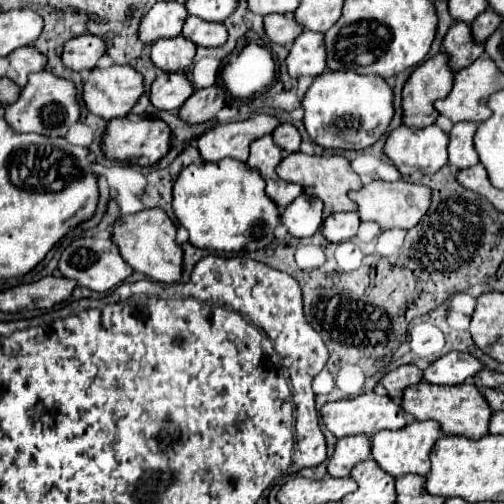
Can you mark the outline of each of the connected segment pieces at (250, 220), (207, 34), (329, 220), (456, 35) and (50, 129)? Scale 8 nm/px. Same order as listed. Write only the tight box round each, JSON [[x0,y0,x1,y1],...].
[[173,158,279,252],[183,16,227,46],[321,212,361,242],[443,22,485,72],[5,70,81,136]]

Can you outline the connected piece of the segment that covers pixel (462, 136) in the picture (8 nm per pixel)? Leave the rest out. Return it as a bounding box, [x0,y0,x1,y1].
[449,122,479,168]

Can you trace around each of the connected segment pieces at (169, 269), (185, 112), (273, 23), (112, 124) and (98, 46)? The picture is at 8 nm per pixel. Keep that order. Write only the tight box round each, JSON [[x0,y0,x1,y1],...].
[[113,208,183,284],[179,86,225,122],[265,14,303,46],[103,114,171,166],[63,36,105,72]]

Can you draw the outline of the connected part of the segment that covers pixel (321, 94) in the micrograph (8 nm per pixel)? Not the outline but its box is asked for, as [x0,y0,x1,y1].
[303,70,395,150]

